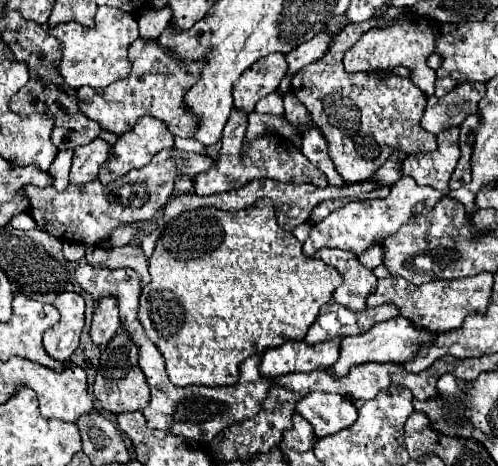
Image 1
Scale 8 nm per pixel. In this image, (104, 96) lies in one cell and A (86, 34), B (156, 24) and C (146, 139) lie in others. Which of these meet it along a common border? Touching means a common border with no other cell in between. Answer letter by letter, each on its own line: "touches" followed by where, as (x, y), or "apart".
A: touches (118, 79)
B: touches (147, 38)
C: touches (151, 117)

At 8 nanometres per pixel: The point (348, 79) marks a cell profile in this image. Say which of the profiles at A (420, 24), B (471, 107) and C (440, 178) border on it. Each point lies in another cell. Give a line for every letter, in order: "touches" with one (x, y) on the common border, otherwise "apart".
A: touches (353, 44)
B: touches (421, 118)
C: touches (426, 152)

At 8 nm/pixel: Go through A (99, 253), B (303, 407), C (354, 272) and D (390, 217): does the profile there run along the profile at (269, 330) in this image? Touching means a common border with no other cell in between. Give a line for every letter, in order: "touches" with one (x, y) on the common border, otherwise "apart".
A: touches (149, 275)
B: apart
C: touches (335, 269)
D: touches (305, 254)

